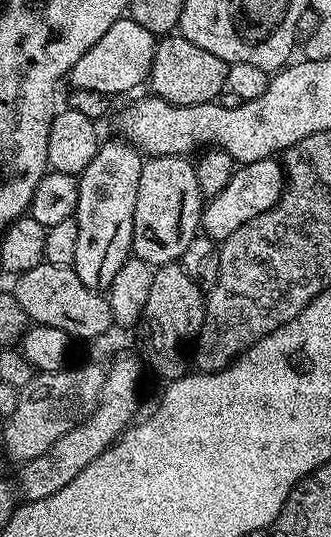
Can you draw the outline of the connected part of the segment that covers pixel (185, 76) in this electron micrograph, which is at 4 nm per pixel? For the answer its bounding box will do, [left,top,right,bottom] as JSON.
[147,34,229,106]

